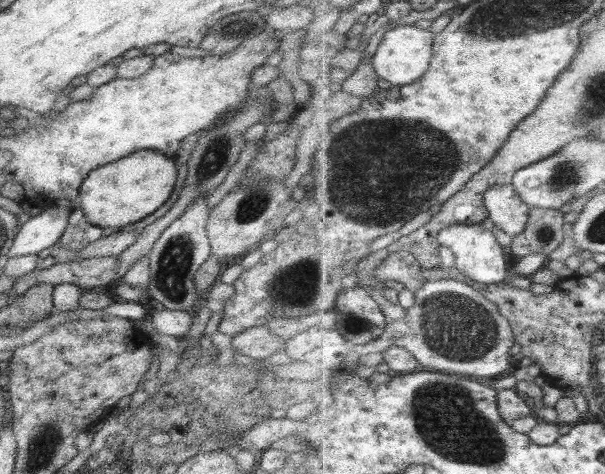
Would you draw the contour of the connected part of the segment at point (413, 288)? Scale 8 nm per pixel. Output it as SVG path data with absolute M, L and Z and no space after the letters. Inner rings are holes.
M401 251L386 259L385 263L375 271L375 275L378 281L383 281L383 284L390 279L400 281L411 294L416 295L427 282L423 276L423 269L413 254Z

